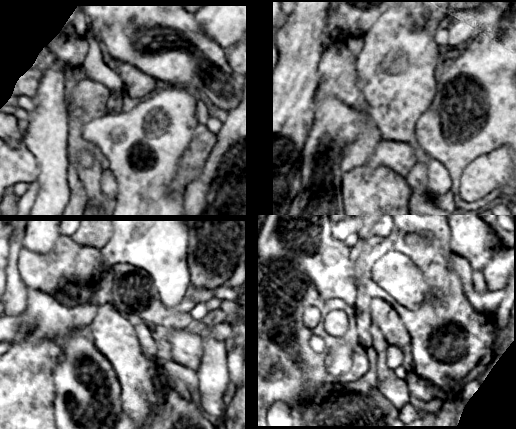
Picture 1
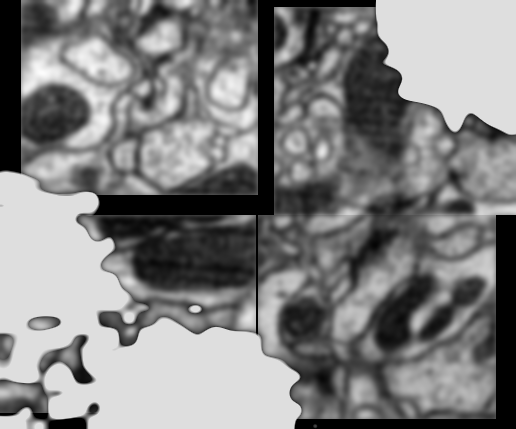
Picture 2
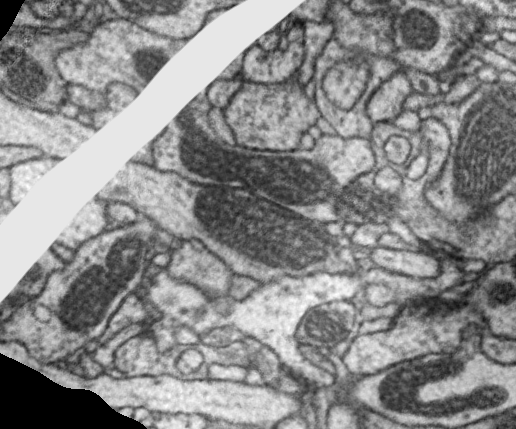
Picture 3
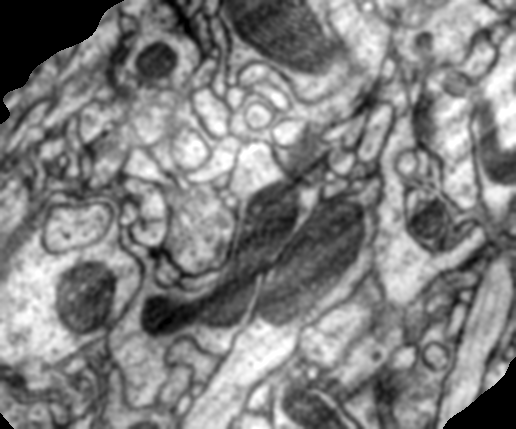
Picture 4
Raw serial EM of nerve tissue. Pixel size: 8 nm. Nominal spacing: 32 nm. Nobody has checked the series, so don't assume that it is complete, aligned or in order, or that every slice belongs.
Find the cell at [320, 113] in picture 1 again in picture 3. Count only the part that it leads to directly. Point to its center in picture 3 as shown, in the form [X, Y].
[307, 184]

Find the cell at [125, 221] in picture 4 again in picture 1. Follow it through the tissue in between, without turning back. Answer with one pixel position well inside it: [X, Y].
[445, 203]

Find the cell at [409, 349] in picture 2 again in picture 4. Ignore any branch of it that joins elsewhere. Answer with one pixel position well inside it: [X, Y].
[512, 115]

